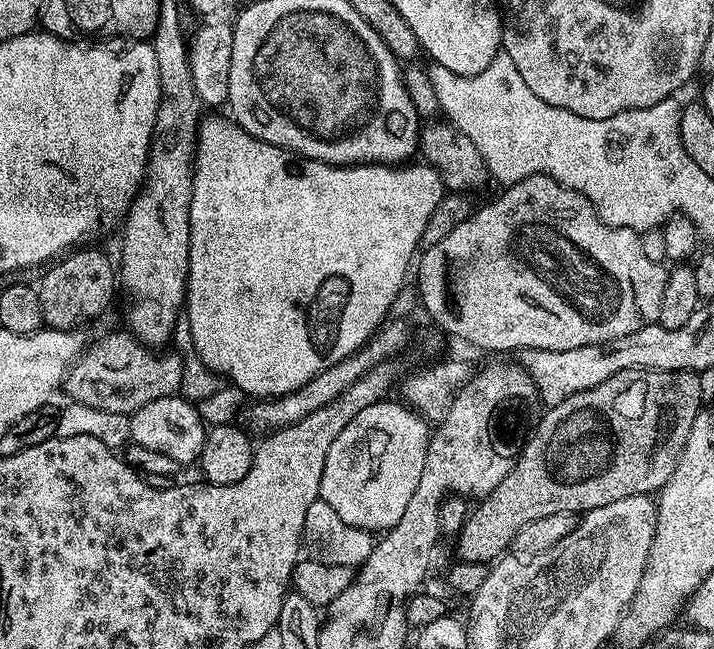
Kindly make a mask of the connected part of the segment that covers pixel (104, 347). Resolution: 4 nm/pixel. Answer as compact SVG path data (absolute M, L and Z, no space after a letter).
M131 331L112 332L85 347L64 377L63 391L68 391L67 399L74 404L85 404L95 410L134 413L148 402L179 393L183 358L175 350L166 351L153 350Z

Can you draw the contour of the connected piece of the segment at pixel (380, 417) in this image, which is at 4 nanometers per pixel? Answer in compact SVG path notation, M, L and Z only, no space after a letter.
M385 398L374 406L366 406L366 410L360 411L350 421L350 426L346 426L346 430L342 430L338 438L334 438L334 446L330 446L330 454L326 454L320 499L337 512L342 522L350 522L350 526L365 528L373 534L387 532L400 521L410 498L414 498L414 490L418 490L418 478L422 478L429 435L429 421L423 420L403 403L395 404L392 398Z

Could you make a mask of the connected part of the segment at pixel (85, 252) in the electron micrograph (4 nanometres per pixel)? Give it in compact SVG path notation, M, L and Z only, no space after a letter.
M83 248L69 251L63 258L57 259L47 269L49 272L38 280L42 314L49 328L83 329L83 324L90 323L95 316L107 310L112 300L112 291L118 288L118 272L113 257L111 260L106 253L96 248Z

